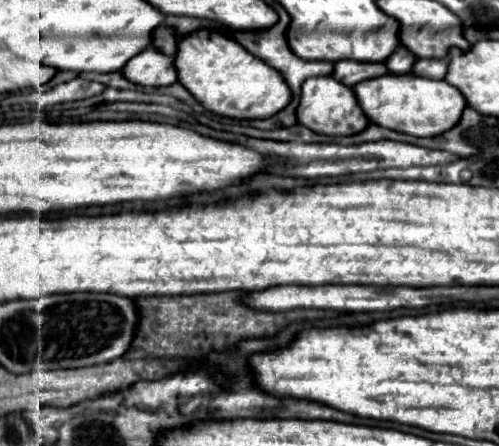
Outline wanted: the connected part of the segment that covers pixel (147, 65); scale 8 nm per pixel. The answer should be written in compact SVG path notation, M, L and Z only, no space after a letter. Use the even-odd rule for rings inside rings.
M147 48L127 62L125 78L141 86L171 86L177 82L177 68L165 54L155 54Z

